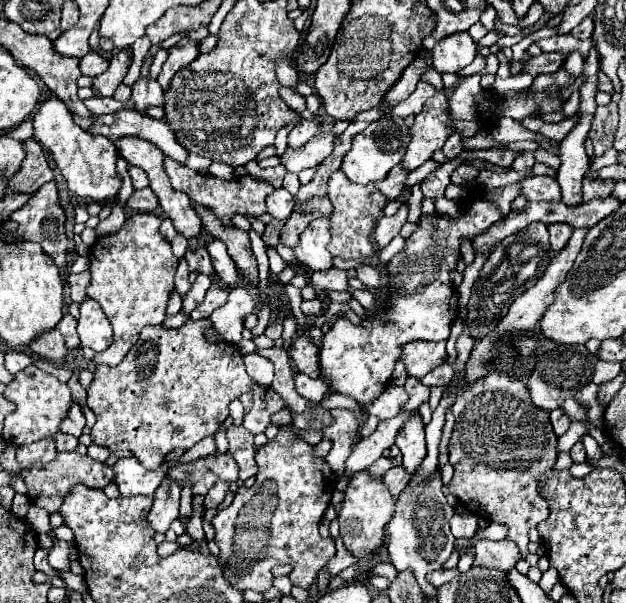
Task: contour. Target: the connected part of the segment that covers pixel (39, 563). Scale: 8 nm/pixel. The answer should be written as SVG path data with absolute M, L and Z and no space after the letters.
M38 548L34 556L34 566L37 571L44 573L47 576L58 575L48 563L48 551L44 548Z

